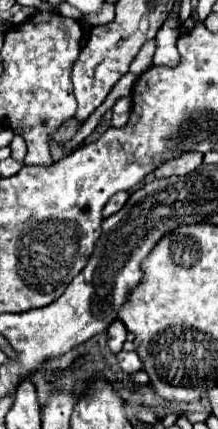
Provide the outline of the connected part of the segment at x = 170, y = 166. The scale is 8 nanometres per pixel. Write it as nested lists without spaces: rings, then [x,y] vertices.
[[[196,151],[190,153],[182,153],[176,159],[170,159],[166,163],[162,163],[156,171],[154,177],[170,177],[170,175],[188,175],[194,169],[198,169],[202,165],[202,155]]]

